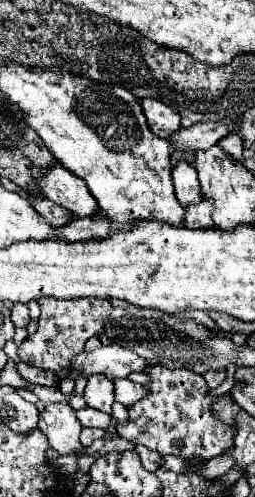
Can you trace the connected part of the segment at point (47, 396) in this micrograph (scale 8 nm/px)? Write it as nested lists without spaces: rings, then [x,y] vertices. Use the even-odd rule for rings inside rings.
[[[28,384],[28,386],[24,386],[24,388],[30,390],[30,392],[34,392],[44,404],[48,404],[48,402],[64,402],[64,400],[66,400],[58,386],[48,388],[48,386],[32,386],[32,384]]]

